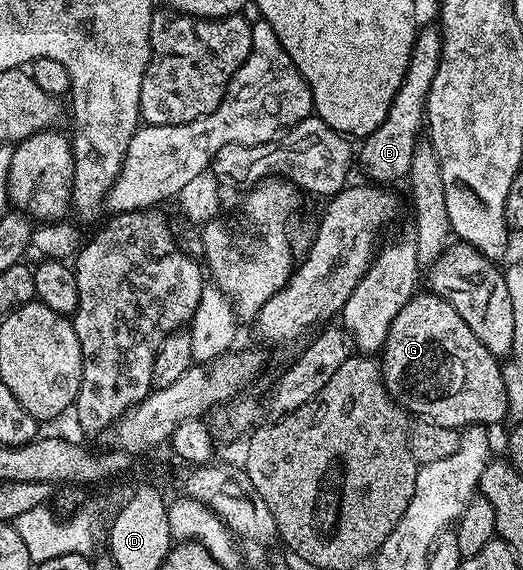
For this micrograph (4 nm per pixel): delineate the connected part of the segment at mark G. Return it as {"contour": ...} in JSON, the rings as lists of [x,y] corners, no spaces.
{"contour":[[[418,293],[415,294],[414,298],[409,299],[404,305],[404,309],[400,309],[400,313],[396,313],[396,321],[392,321],[392,325],[388,329],[388,335],[380,352],[382,384],[385,385],[386,391],[400,404],[403,411],[418,419],[432,421],[436,425],[465,429],[475,425],[491,425],[490,423],[498,423],[502,418],[507,418],[506,376],[503,368],[500,366],[499,360],[488,349],[484,349],[484,345],[480,345],[480,341],[472,333],[472,329],[468,329],[468,325],[464,325],[464,319],[460,317],[460,313],[456,313],[456,309],[452,309],[452,305],[448,301],[444,301],[439,295],[433,293],[425,294]]]}

